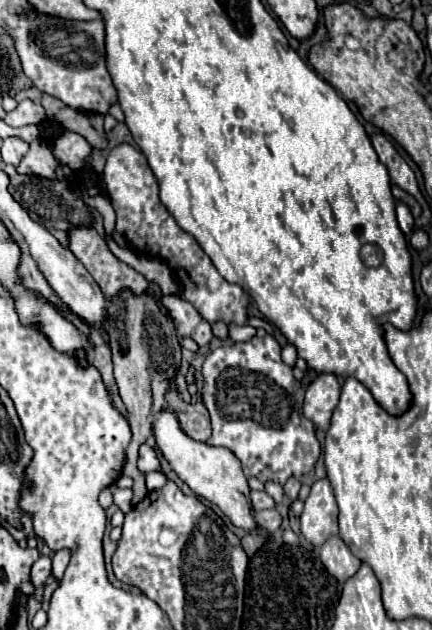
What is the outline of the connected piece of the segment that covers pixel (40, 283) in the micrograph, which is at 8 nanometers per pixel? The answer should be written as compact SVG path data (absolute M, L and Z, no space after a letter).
M21 241L19 243L19 249L21 249L21 259L19 259L19 265L17 265L17 275L21 279L21 283L27 287L27 289L35 289L39 291L43 297L47 297L51 303L55 303L57 307L63 307L63 303L59 301L59 297L53 293L53 289L49 287L49 283L45 281L45 277L39 273L33 257L29 255L29 249L27 245Z

